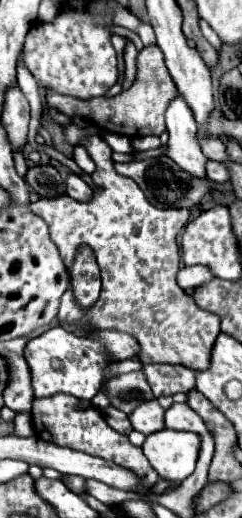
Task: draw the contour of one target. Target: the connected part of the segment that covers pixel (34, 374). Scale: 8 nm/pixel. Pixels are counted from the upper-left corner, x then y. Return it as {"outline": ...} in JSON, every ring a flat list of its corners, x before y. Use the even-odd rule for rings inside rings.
{"outline":[[53,327,41,337,33,339,25,347,25,359,31,369,31,383,35,397,49,397,55,393,67,393,77,399,93,399,107,381,105,369,111,363,121,363,135,357,141,351,135,337,123,331,99,331,91,337,75,337,61,327]]}

